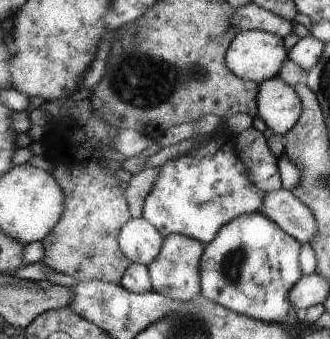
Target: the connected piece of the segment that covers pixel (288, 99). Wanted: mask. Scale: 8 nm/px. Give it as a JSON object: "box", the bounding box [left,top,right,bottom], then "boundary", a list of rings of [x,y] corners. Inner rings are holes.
{"box":[256,77,302,135],"boundary":[[[279,77],[259,82],[256,109],[267,129],[280,135],[287,133],[300,118],[302,108],[294,88]]]}

